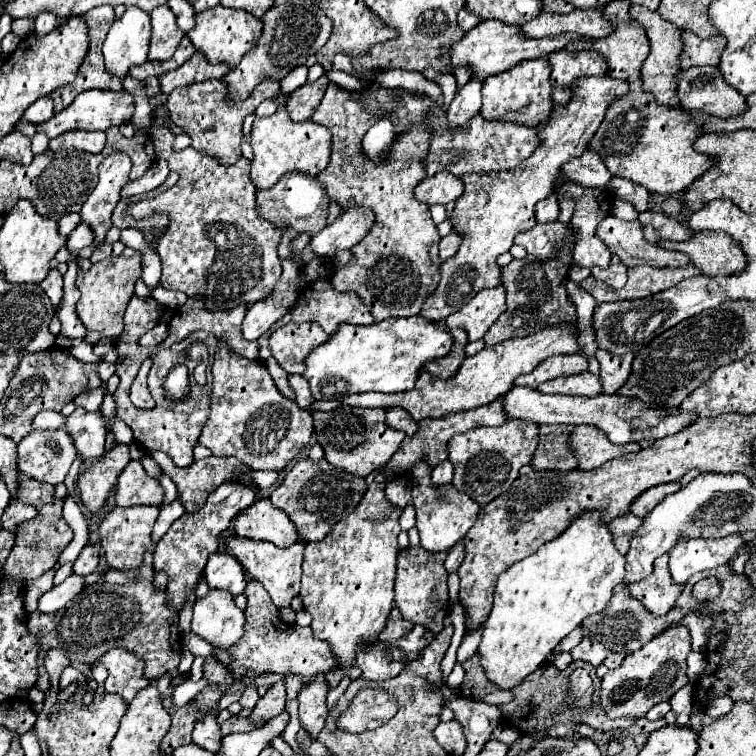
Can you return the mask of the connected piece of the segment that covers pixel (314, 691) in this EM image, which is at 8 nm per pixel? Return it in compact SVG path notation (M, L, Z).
M323 675L315 677L307 687L299 691L299 723L309 733L311 739L317 739L319 731L327 719L327 683Z

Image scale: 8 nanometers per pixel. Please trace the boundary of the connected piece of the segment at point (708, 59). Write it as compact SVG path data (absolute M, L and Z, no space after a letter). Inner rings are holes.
M683 31L681 37L685 43L685 51L681 55L681 69L703 67L703 65L719 65L721 53L727 45L725 37L717 35L717 37L701 39L693 31Z

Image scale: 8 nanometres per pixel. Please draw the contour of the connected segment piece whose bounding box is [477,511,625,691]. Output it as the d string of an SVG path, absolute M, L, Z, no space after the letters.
M599 511L575 517L557 539L511 565L499 575L493 609L477 647L487 679L505 691L517 687L587 615L599 613L607 605L613 587L623 581L623 569L625 557L615 549Z

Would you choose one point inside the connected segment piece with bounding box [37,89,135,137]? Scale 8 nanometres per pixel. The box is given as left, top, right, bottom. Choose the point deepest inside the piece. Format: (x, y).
(95, 110)

